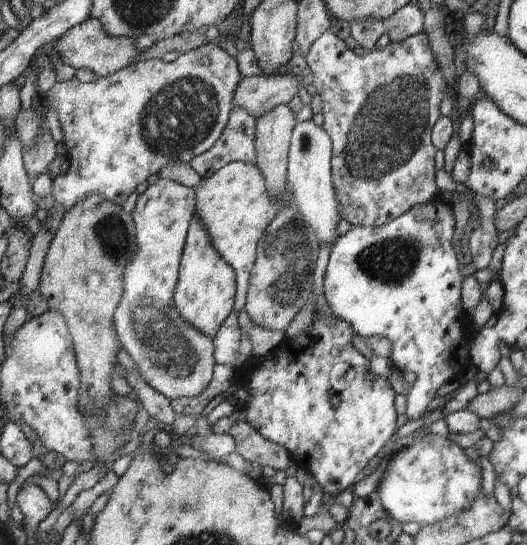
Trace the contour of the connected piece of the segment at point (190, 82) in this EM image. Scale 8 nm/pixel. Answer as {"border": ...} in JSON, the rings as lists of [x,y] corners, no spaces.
{"border":[[[212,42],[207,47],[197,48],[188,51],[187,53],[179,54],[179,57],[177,57],[174,62],[165,63],[160,59],[151,58],[150,60],[131,63],[124,68],[121,68],[119,71],[112,73],[110,76],[104,78],[100,77],[100,79],[95,82],[83,83],[77,78],[73,78],[70,81],[55,83],[55,85],[44,94],[43,98],[45,109],[55,107],[59,112],[59,121],[64,135],[61,142],[61,149],[70,166],[66,174],[59,175],[52,181],[52,193],[55,201],[53,201],[51,209],[47,209],[48,214],[46,219],[40,221],[40,231],[33,235],[32,246],[30,247],[30,254],[26,263],[26,270],[20,279],[23,287],[17,291],[17,293],[27,295],[31,293],[31,291],[37,291],[40,284],[40,273],[44,264],[45,254],[49,249],[49,244],[51,243],[55,232],[58,230],[66,210],[71,209],[75,204],[78,204],[78,201],[84,200],[85,197],[90,196],[91,194],[99,194],[107,201],[121,206],[127,197],[135,191],[135,188],[139,183],[149,179],[151,175],[157,174],[164,165],[175,162],[190,162],[194,157],[211,149],[211,147],[215,145],[217,139],[219,139],[223,128],[226,126],[228,117],[235,106],[234,93],[241,78],[242,76],[237,68],[237,60],[232,55],[225,53],[225,50],[221,48],[217,42]]]}

